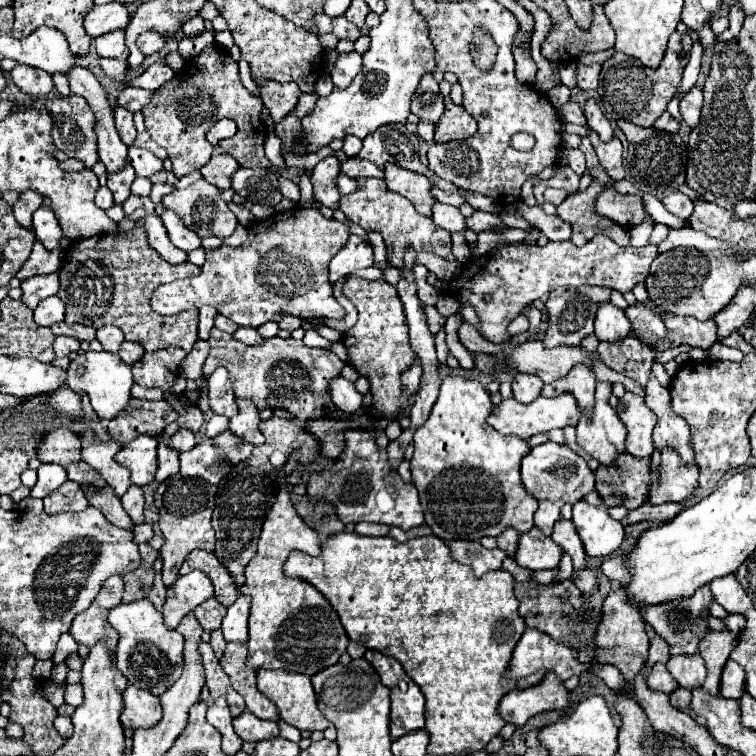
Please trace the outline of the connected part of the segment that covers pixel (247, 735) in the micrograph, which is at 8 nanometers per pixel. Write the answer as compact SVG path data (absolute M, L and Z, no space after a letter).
M247 710L233 720L233 726L235 726L237 736L245 742L261 742L261 740L269 740L269 738L279 736L277 722L261 720Z

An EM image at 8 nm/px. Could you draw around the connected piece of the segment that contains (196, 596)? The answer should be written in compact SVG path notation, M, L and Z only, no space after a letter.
M195 570L187 576L177 578L167 588L167 600L163 606L163 618L167 628L175 630L189 612L193 612L209 598L213 598L213 584L203 572Z

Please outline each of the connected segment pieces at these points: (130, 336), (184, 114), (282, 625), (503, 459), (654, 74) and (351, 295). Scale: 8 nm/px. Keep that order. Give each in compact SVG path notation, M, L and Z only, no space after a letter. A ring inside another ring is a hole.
M135 224L123 234L103 234L85 240L73 240L67 248L63 268L59 270L61 288L57 296L65 304L67 324L79 322L93 328L115 324L125 332L125 340L139 342L147 352L167 346L181 346L185 352L191 352L193 344L197 342L198 309L191 308L175 316L161 316L153 312L149 298L157 286L177 278L197 276L199 272L201 268L191 262L177 266L165 262L147 244L145 228Z
M209 44L207 48L203 48L199 56L189 60L189 80L181 82L175 78L173 82L167 82L165 86L153 92L149 104L143 106L141 110L145 116L147 132L161 148L167 150L173 162L173 172L179 178L207 164L213 146L205 140L205 134L213 126L213 122L221 118L229 118L237 124L237 134L229 140L223 140L225 152L229 152L241 166L247 168L271 166L271 162L263 152L263 134L259 122L259 112L263 110L263 102L247 92L247 88L239 80L237 64L227 52L219 50L225 48L217 44Z
M281 484L277 490L275 504L269 508L261 528L257 554L245 568L245 588L251 596L247 666L253 670L267 668L313 676L339 662L339 656L347 650L349 638L337 612L319 590L303 580L287 580L283 576L283 564L291 550L319 554L321 548L317 532L311 530L291 506L289 488L289 484Z
M447 376L439 388L439 398L427 422L415 432L411 478L419 490L425 524L441 540L481 540L483 536L499 536L507 528L515 528L519 534L525 534L533 528L537 500L525 490L519 474L521 458L529 452L529 446L517 436L495 432L495 428L485 422L491 410L491 398L477 380Z
M673 32L669 38L667 54L663 58L663 64L657 70L643 68L635 58L629 58L625 54L615 54L603 64L603 74L599 82L599 96L603 102L603 108L611 118L627 118L637 126L653 126L653 122L659 118L659 114L665 112L669 100L675 96L679 88L679 80L683 78L683 68L687 64L687 56L691 52L691 34L679 34Z
M353 276L343 284L343 292L357 306L359 312L357 324L351 330L347 330L343 336L347 354L351 356L355 370L363 376L367 374L375 406L385 416L393 416L407 406L409 398L403 396L399 378L405 370L411 368L415 360L415 353L409 343L403 302L399 300L395 286L387 284L385 280L365 280ZM365 358L367 358L367 370L365 370Z

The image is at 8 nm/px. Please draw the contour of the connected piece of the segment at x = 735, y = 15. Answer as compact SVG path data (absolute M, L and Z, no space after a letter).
M733 4L731 12L729 12L729 28L727 28L727 30L725 30L717 40L731 40L731 38L735 38L735 36L739 34L739 30L741 30L743 18L745 18L745 14L743 14L741 6Z

